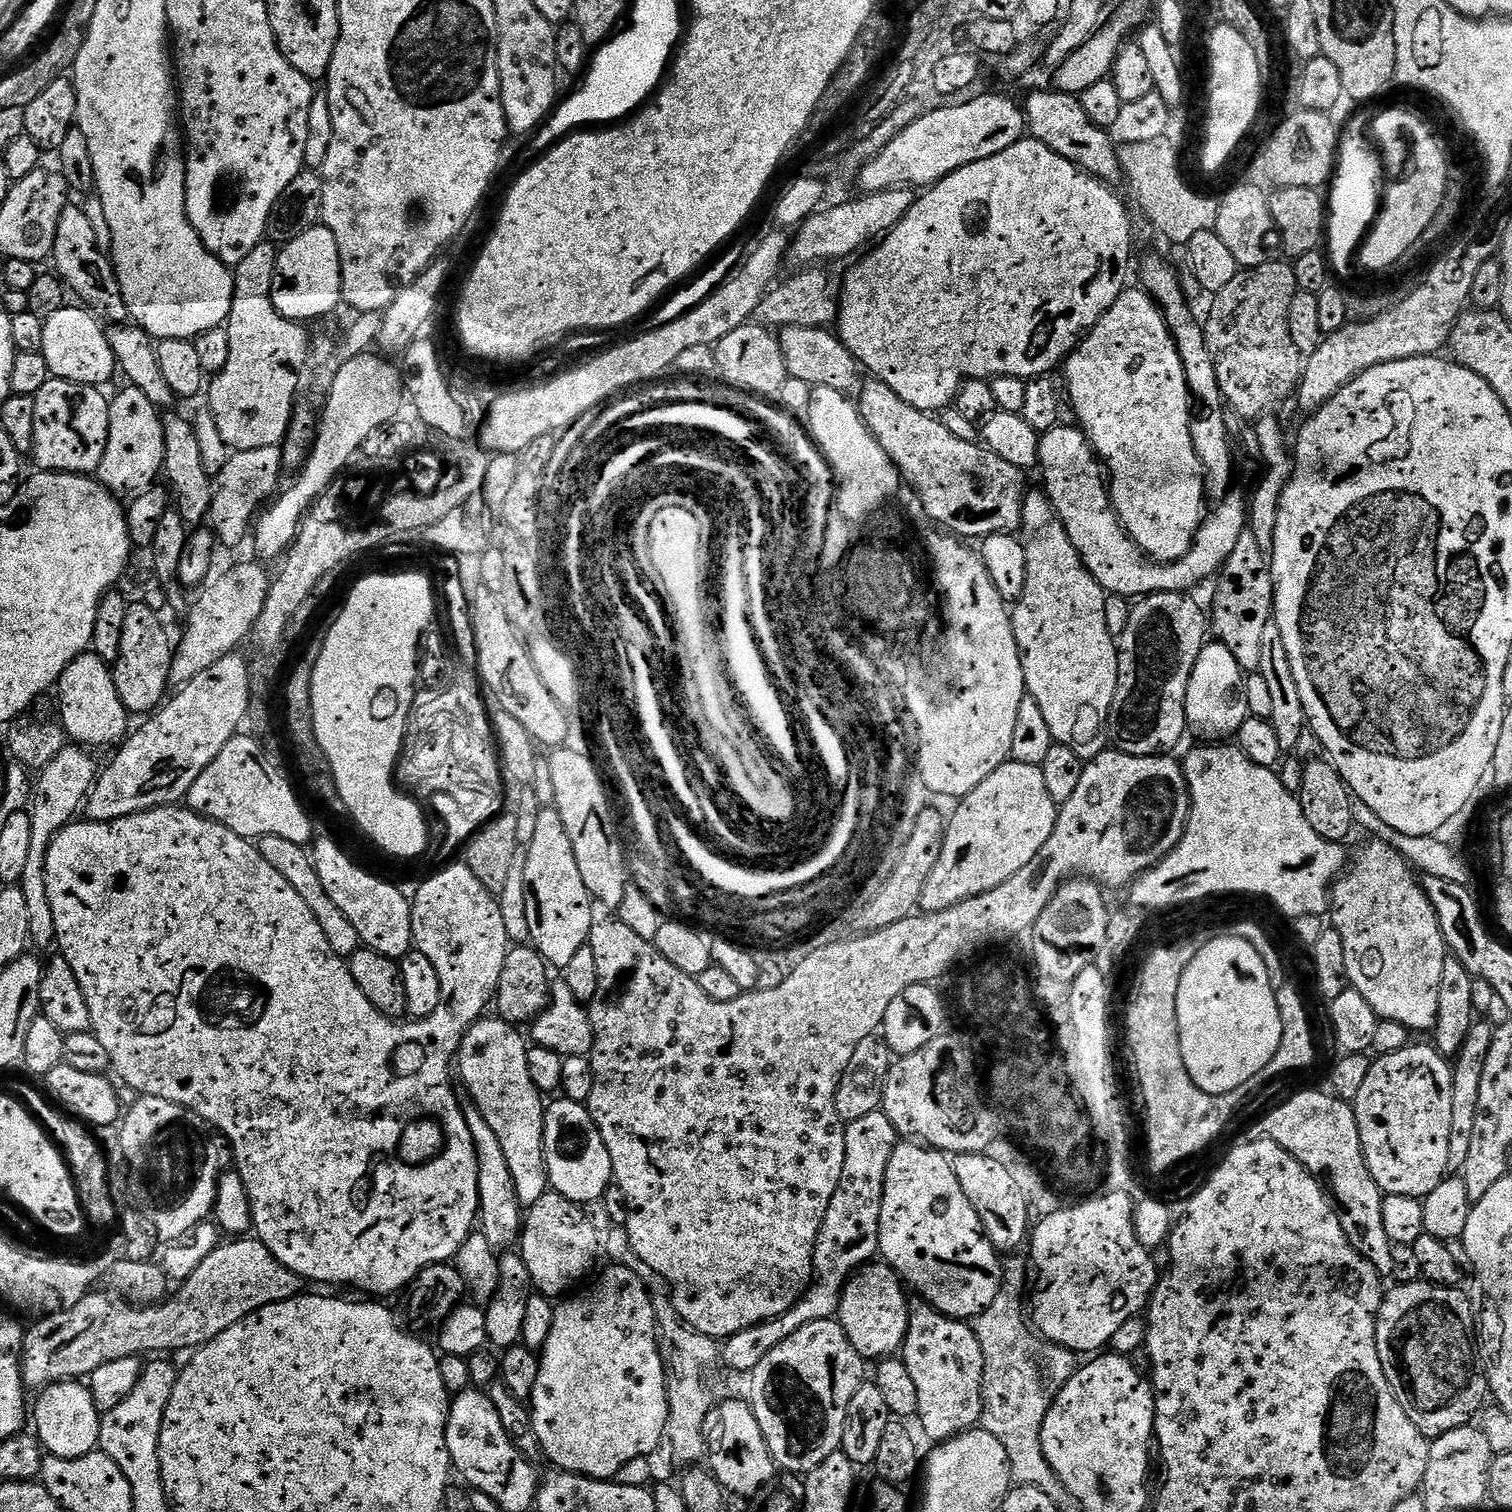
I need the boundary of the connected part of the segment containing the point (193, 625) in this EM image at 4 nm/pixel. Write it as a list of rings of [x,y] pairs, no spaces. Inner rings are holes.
[[[263,563],[236,564],[229,572],[224,572],[216,581],[203,589],[204,593],[187,609],[184,637],[172,654],[169,681],[183,686],[197,678],[202,670],[207,670],[224,655],[237,651],[239,645],[257,627],[263,614],[264,604],[269,600],[270,577]]]

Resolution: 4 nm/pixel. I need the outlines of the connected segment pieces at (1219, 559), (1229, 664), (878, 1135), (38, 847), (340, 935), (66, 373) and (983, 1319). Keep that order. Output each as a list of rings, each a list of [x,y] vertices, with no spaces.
[[[1064,427],[1051,428],[1050,431],[1041,435],[1038,472],[1044,475],[1042,490],[1048,495],[1048,501],[1054,506],[1070,542],[1074,542],[1086,570],[1104,587],[1105,593],[1125,598],[1143,598],[1151,596],[1154,592],[1187,593],[1192,590],[1188,588],[1202,583],[1203,580],[1210,579],[1209,581],[1211,581],[1219,573],[1224,563],[1230,558],[1232,548],[1238,546],[1238,538],[1246,530],[1248,504],[1245,497],[1243,500],[1236,490],[1229,491],[1228,495],[1213,507],[1216,509],[1213,510],[1212,516],[1205,515],[1203,517],[1200,529],[1196,531],[1196,537],[1192,540],[1192,548],[1182,559],[1171,562],[1153,562],[1129,538],[1127,530],[1124,529],[1120,519],[1116,517],[1116,512],[1112,509],[1112,498],[1106,487],[1105,469],[1098,463],[1088,439],[1084,437],[1084,433],[1080,431],[1079,427]]]
[[[1219,642],[1205,643],[1204,649],[1198,654],[1198,662],[1194,662],[1194,670],[1190,674],[1190,682],[1186,690],[1186,718],[1188,719],[1188,728],[1200,736],[1206,742],[1224,742],[1235,737],[1242,726],[1244,720],[1249,719],[1248,703],[1244,697],[1245,673],[1238,666],[1238,662],[1226,646]]]
[[[881,1110],[874,1114],[866,1114],[866,1118],[847,1121],[844,1141],[846,1142],[846,1162],[842,1162],[842,1178],[838,1182],[838,1190],[834,1190],[834,1198],[830,1198],[830,1210],[826,1210],[826,1218],[822,1222],[820,1233],[816,1239],[816,1249],[812,1259],[814,1279],[808,1291],[786,1314],[765,1324],[759,1324],[757,1328],[742,1330],[723,1341],[722,1364],[724,1368],[726,1366],[732,1372],[750,1374],[758,1366],[758,1362],[762,1362],[762,1358],[766,1358],[766,1354],[770,1354],[770,1350],[774,1350],[774,1346],[778,1346],[778,1342],[786,1342],[786,1338],[790,1338],[790,1334],[794,1334],[794,1330],[802,1330],[802,1326],[806,1326],[810,1322],[833,1319],[840,1311],[840,1299],[849,1278],[879,1253],[880,1219],[882,1218],[882,1198],[886,1184],[886,1166],[890,1164],[890,1154],[894,1154],[896,1149],[898,1133],[894,1122],[890,1122],[887,1114]]]
[[[65,746],[34,780],[31,803],[26,809],[31,829],[30,854],[18,885],[26,898],[29,941],[33,949],[51,949],[56,942],[54,910],[50,910],[50,898],[46,894],[46,854],[56,835],[77,819],[76,811],[85,807],[88,794],[96,784],[98,764],[96,768],[96,760],[92,756],[95,755],[83,747]]]
[[[277,836],[259,837],[258,847],[262,858],[266,858],[266,862],[270,862],[270,866],[274,866],[274,870],[278,870],[278,874],[282,874],[282,878],[286,878],[286,882],[290,882],[294,890],[298,890],[302,902],[310,906],[310,914],[318,918],[318,926],[322,926],[322,934],[326,934],[326,942],[330,942],[330,950],[334,950],[334,954],[345,958],[353,956],[362,947],[358,938],[358,930],[354,930],[350,918],[346,918],[346,914],[342,914],[342,910],[334,906],[330,894],[326,894],[326,886],[322,886],[322,878],[318,878],[309,849]]]
[[[65,306],[62,310],[58,310],[58,314],[50,314],[50,318],[43,321],[44,329],[42,330],[41,353],[43,353],[49,373],[55,379],[69,380],[75,384],[104,386],[104,383],[112,375],[117,375],[118,372],[118,365],[114,358],[114,350],[110,350],[110,342],[108,341],[105,325],[97,317],[93,316],[87,308],[83,306],[75,307]]]
[[[994,1298],[992,1305],[970,1322],[984,1355],[984,1431],[994,1434],[1006,1446],[1012,1479],[1025,1488],[1042,1490],[1056,1504],[1069,1503],[1070,1497],[1062,1482],[1046,1462],[1042,1450],[1042,1422],[1056,1401],[1056,1396],[1078,1367],[1077,1353],[1069,1348],[1049,1344],[1030,1327],[1026,1319],[1026,1300]]]

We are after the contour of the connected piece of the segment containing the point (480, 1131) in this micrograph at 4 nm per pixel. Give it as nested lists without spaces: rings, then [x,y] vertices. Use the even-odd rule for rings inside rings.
[[[475,1110],[465,1111],[464,1117],[470,1128],[470,1138],[474,1142],[476,1161],[478,1162],[478,1186],[480,1187],[480,1215],[478,1231],[486,1234],[486,1242],[497,1250],[511,1249],[521,1239],[522,1209],[518,1194],[514,1190],[514,1178],[510,1178],[510,1166],[506,1163],[506,1154],[498,1143],[498,1134],[490,1130],[486,1118]]]

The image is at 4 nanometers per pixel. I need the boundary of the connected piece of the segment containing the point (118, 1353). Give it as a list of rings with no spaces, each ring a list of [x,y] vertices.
[[[232,1238],[227,1242],[221,1243],[212,1254],[207,1255],[207,1257],[203,1259],[202,1264],[190,1274],[188,1280],[181,1283],[167,1299],[155,1306],[148,1306],[143,1310],[137,1310],[129,1301],[123,1298],[117,1298],[115,1295],[112,1295],[113,1297],[103,1296],[102,1293],[98,1292],[99,1290],[96,1290],[84,1296],[76,1306],[72,1306],[70,1309],[55,1313],[53,1316],[48,1316],[44,1319],[37,1319],[35,1323],[32,1324],[34,1325],[33,1328],[29,1327],[27,1329],[24,1338],[24,1355],[20,1365],[20,1372],[24,1376],[25,1389],[32,1390],[32,1388],[36,1388],[35,1390],[43,1390],[52,1384],[61,1384],[64,1380],[79,1381],[81,1378],[91,1377],[92,1372],[98,1370],[98,1366],[106,1366],[106,1362],[118,1362],[118,1358],[126,1358],[127,1356],[139,1356],[144,1358],[147,1357],[147,1352],[156,1352],[152,1354],[168,1354],[164,1352],[186,1351],[185,1353],[187,1353],[189,1350],[202,1348],[204,1345],[209,1344],[214,1338],[218,1338],[218,1334],[230,1330],[230,1326],[242,1322],[242,1318],[246,1318],[250,1314],[262,1310],[262,1306],[270,1306],[274,1302],[286,1302],[290,1298],[301,1295],[302,1288],[300,1288],[300,1284],[302,1285],[302,1278],[298,1274],[291,1272],[286,1266],[282,1266],[282,1262],[278,1262],[278,1258],[274,1258],[274,1254],[270,1254],[270,1250],[266,1250],[266,1246],[261,1240],[255,1238]]]

